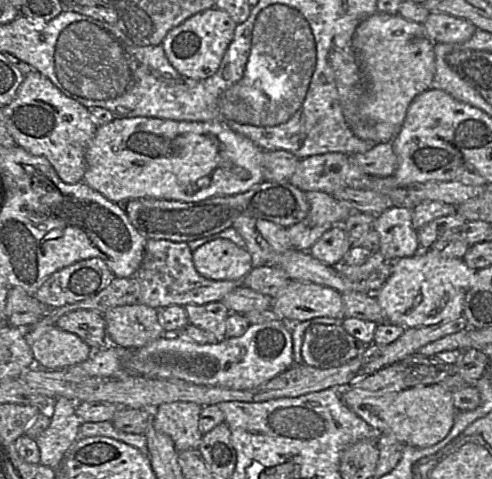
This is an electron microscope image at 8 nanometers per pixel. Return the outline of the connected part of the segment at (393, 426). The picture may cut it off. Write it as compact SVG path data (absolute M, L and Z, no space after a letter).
M434 384L376 396L356 386L348 386L343 389L341 399L350 410L379 433L392 434L406 446L427 448L443 441L454 425L458 411L453 403L453 392Z

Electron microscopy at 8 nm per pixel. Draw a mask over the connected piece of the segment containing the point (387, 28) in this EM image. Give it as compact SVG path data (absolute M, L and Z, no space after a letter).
M376 12L359 23L352 37L363 79L357 122L351 127L356 137L375 145L393 141L412 100L430 89L436 70L434 44L423 24L399 14Z

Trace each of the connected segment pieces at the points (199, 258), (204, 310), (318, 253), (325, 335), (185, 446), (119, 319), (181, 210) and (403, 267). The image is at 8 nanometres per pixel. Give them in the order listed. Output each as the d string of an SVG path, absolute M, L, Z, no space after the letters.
M228 239L205 243L193 252L197 272L215 281L241 282L254 268L252 256Z
M222 302L184 307L189 324L211 333L217 342L226 339L226 320L232 313Z
M336 225L326 231L306 252L320 262L334 267L343 262L350 249L351 245L343 226Z
M316 324L306 330L301 353L305 365L327 370L346 365L367 347L341 325Z
M193 402L161 404L152 411L154 428L168 435L176 450L197 451L203 435L199 431L202 407Z
M143 304L109 309L104 314L107 333L114 345L137 350L167 334L160 323L160 310Z
M262 181L249 191L233 196L214 197L197 203L174 200L134 199L126 201L123 209L137 231L147 240L171 242L195 241L213 236L233 227L238 216L266 220L284 228L303 221L310 210L306 192L289 182Z
M422 250L413 257L391 261L391 272L382 287L372 293L384 310L387 323L404 329L427 327L454 321L463 316L465 295L472 285L476 271L470 269L463 259L444 258L441 252Z

